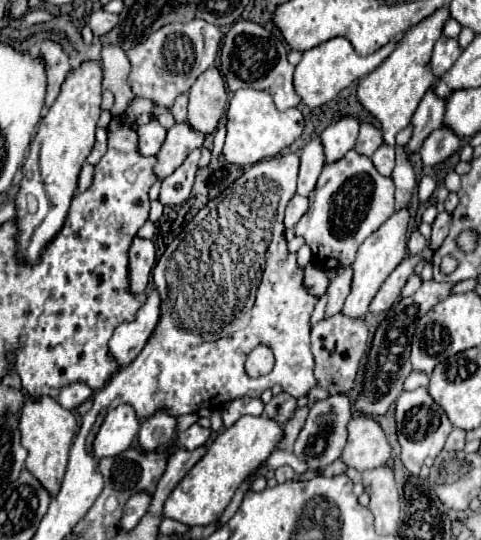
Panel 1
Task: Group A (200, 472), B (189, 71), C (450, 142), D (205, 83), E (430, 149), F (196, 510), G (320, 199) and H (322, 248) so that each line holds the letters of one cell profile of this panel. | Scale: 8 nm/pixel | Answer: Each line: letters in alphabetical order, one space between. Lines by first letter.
A F
B
C E
D
G H

